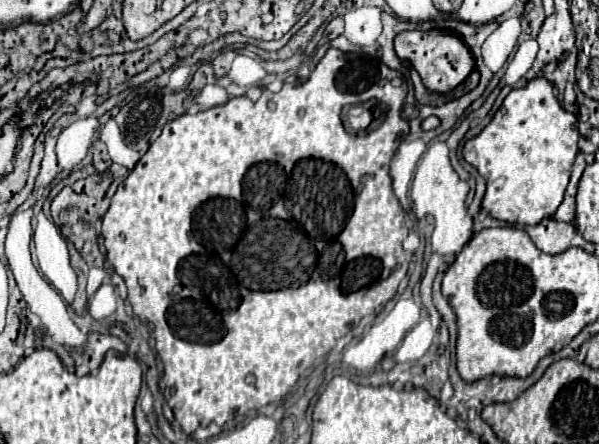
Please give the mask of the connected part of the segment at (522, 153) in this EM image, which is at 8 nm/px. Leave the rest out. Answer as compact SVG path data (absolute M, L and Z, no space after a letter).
M536 77L526 87L512 89L492 121L476 137L468 139L462 149L464 161L476 167L488 185L482 199L482 209L494 219L506 221L510 225L534 225L544 217L552 217L562 203L570 179L572 163L578 153L578 137L577 116L562 109L554 93L554 85L548 79Z

